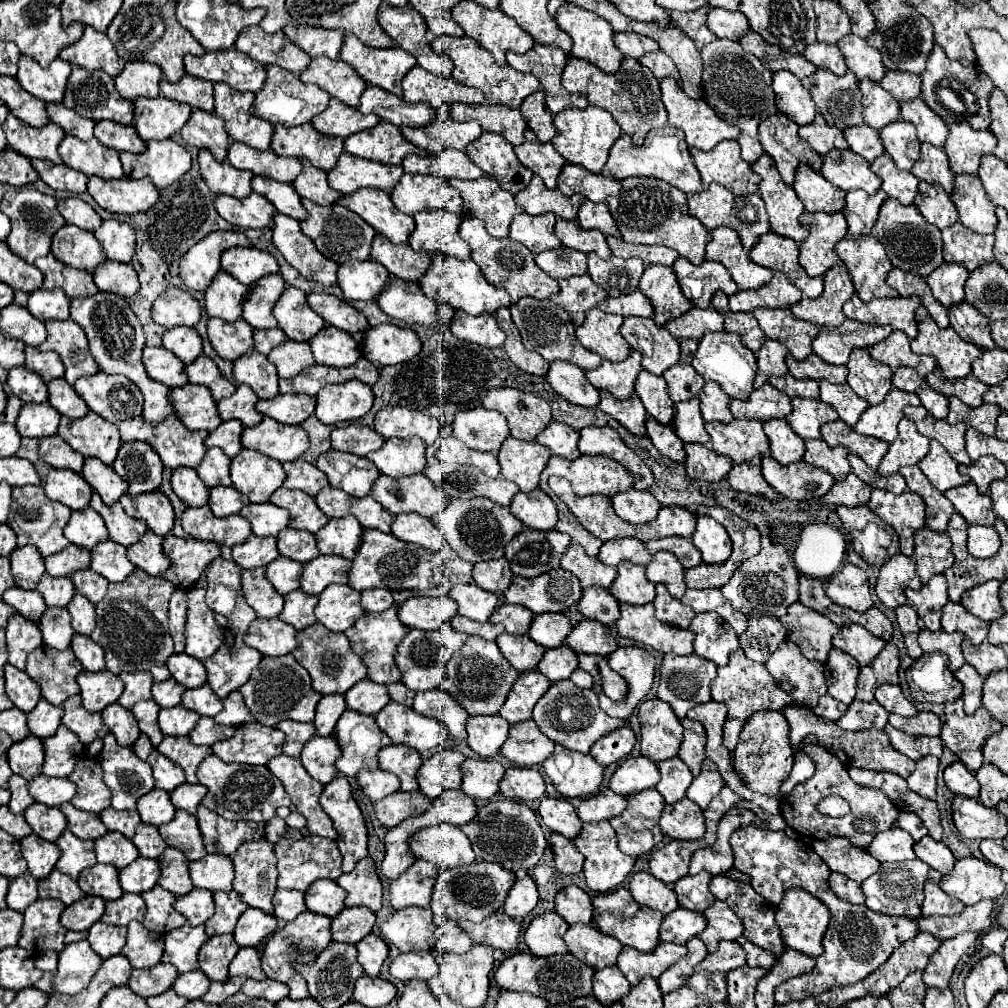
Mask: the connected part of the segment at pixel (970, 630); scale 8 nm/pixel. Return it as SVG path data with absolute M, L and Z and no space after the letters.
M948 602L942 610L942 630L944 632L962 632L974 644L982 644L988 636L988 622L970 614L962 604Z

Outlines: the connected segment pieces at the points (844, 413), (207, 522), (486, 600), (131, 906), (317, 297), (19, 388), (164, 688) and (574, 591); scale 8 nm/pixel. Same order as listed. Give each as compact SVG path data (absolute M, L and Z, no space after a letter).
M820 382L820 400L830 404L848 426L854 426L860 414L868 408L868 402L860 398L848 384Z
M208 506L186 508L182 514L184 530L196 540L208 540L224 546L234 546L252 534L248 520L240 514L216 518Z
M458 584L450 590L450 596L458 602L458 614L468 616L478 622L488 622L492 616L498 596L492 592L486 592L472 584Z
M124 892L120 900L106 902L106 912L102 916L102 922L114 924L114 926L128 926L128 922L132 920L142 922L144 914L146 914L146 904L142 896Z
M308 294L308 304L312 310L324 316L326 324L336 326L348 334L364 332L368 328L368 320L362 312L332 294Z
M12 368L8 372L8 386L14 396L18 396L22 402L46 402L48 400L48 388L46 382L36 376L36 372L28 372L26 368Z
M170 678L152 686L152 698L160 708L174 708L182 702L184 690L186 690L184 686L180 686L174 678Z
M550 570L538 578L514 576L504 590L506 602L522 604L534 614L566 612L582 596L578 578L568 570Z

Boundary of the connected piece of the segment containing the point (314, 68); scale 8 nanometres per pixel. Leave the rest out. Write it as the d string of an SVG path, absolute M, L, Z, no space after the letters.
M318 56L316 60L312 60L308 70L300 74L300 80L320 86L332 98L338 98L352 108L358 106L360 94L366 90L366 82L350 64L342 60L326 60L326 56Z

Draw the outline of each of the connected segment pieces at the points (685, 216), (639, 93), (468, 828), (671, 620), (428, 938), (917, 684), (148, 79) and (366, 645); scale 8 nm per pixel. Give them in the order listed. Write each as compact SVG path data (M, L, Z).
M626 178L620 194L610 196L606 204L626 242L674 248L682 258L688 258L696 266L704 260L704 248L710 240L710 232L698 218L688 214L686 194L682 190L658 178Z
M570 56L562 74L562 86L568 92L586 94L592 106L608 110L622 128L622 132L632 136L634 144L644 144L644 136L648 136L650 130L666 126L668 114L660 100L660 84L656 76L634 58L624 58L620 70L616 70L614 74L606 74L600 68L596 68L592 62Z
M492 800L484 804L468 824L460 826L460 830L470 838L478 860L496 862L510 872L536 866L546 848L544 832L536 820L536 814L526 804L516 800Z
M664 584L656 586L656 598L654 598L654 608L656 608L656 616L672 626L678 628L688 628L692 618L696 616L692 610L688 610L688 606L684 606L680 600L672 598L668 594L668 590L664 588Z
M402 908L396 910L390 920L380 926L382 934L400 952L432 950L434 944L434 920L430 908Z
M940 652L922 654L922 658L906 670L906 680L912 698L918 702L946 704L962 696L962 684L948 670L948 658Z
M128 62L126 68L122 70L120 76L116 76L116 90L122 98L126 100L136 100L140 96L144 98L158 98L160 96L160 78L162 78L162 70L160 66L156 64L150 64L150 62Z
M392 606L390 610L382 612L382 614L364 614L352 628L348 628L348 632L344 632L350 638L350 646L356 650L356 654L362 656L364 664L368 666L368 678L378 682L378 684L392 684L400 680L400 672L394 664L394 654L396 654L396 646L398 642L410 632L408 626L400 624L398 616L396 616L396 606Z

